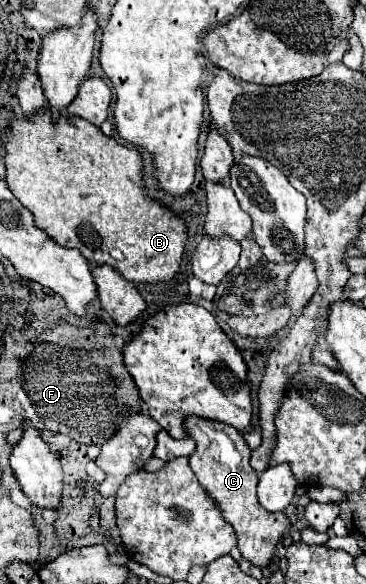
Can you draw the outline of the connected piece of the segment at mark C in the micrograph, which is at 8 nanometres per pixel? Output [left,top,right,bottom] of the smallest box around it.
[185,416,289,568]

